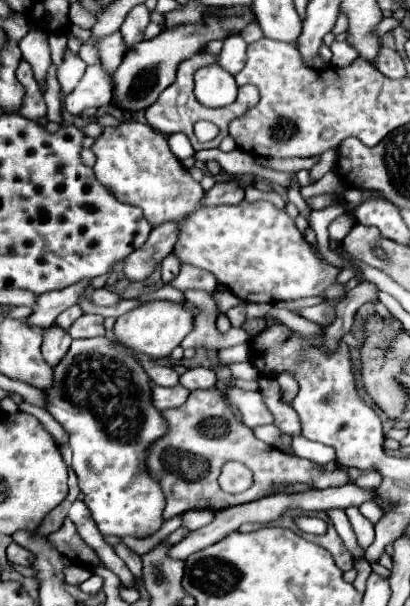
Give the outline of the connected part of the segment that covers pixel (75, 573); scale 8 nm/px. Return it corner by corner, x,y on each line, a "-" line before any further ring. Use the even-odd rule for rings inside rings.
77,564
63,568
63,574
65,574
65,582
67,584
75,584
75,586
83,584
91,576
91,572
85,572
83,566
77,566

